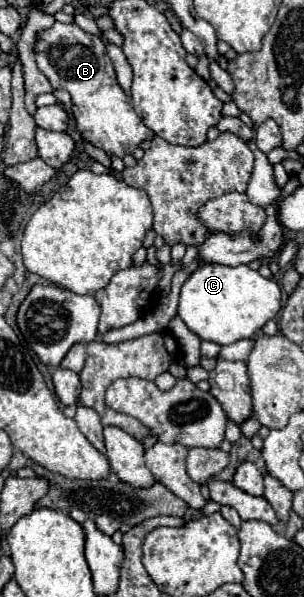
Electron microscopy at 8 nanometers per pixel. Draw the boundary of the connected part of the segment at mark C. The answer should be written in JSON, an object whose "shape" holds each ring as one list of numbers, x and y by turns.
{"shape":[[216,263,200,265,182,285,178,317,186,327,204,341,230,345,240,339,250,339,260,331,282,307,282,291,272,281,262,277,248,265,228,267]]}

